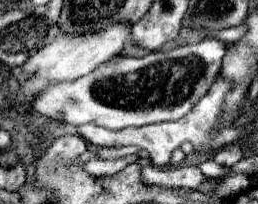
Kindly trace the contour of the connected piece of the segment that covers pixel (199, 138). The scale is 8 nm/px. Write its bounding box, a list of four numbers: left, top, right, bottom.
[78,75,238,165]

